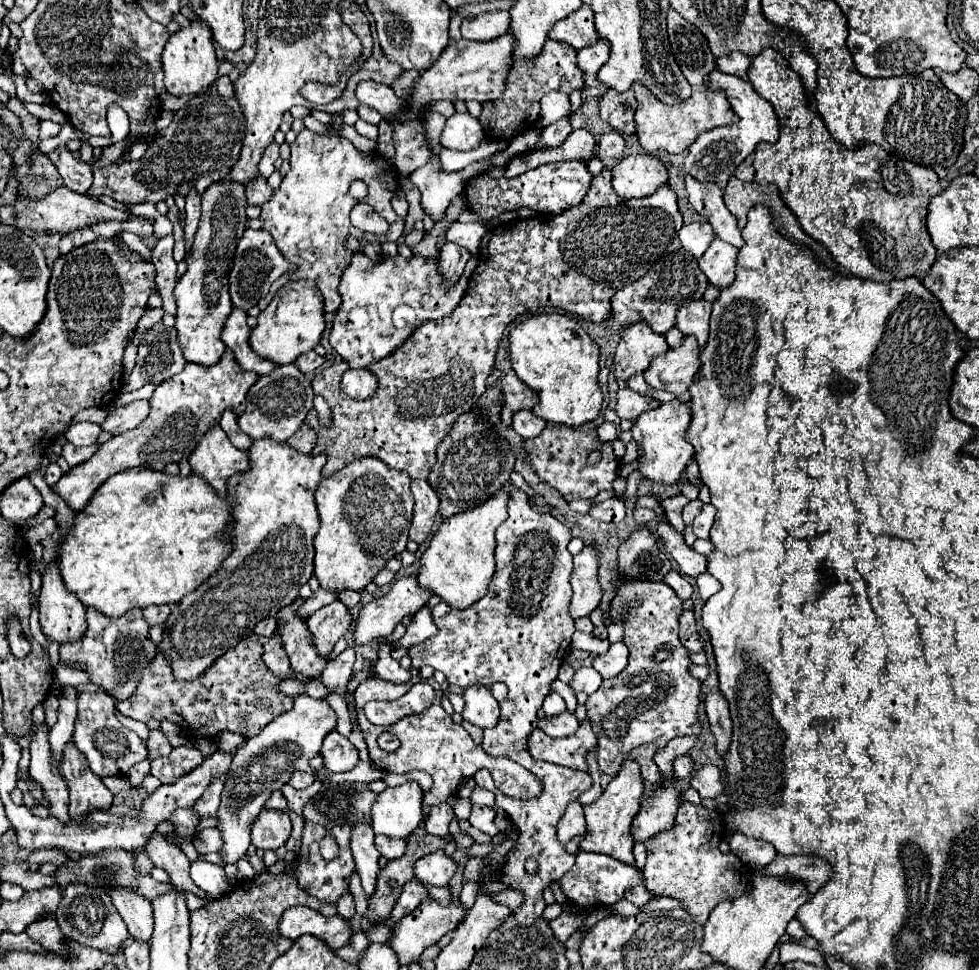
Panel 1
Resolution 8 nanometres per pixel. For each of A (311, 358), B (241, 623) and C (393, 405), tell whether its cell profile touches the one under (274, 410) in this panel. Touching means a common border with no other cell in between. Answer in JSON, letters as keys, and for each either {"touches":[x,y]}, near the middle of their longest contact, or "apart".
{"A":{"touches":[299,369]},"B":{"touches":[271,437]},"C":{"touches":[311,387]}}

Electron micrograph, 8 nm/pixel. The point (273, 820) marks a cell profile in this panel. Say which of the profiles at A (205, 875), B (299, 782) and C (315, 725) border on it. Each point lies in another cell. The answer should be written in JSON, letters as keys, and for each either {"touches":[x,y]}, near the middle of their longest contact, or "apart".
{"A":"apart","B":"apart","C":{"touches":[252,825]}}

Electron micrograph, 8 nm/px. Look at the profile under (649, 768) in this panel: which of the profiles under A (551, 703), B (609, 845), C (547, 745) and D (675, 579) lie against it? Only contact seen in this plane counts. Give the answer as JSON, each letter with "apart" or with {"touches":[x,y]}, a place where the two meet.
{"A":"apart","B":{"touches":[639,767]},"C":{"touches":[593,731]},"D":{"touches":[672,590]}}

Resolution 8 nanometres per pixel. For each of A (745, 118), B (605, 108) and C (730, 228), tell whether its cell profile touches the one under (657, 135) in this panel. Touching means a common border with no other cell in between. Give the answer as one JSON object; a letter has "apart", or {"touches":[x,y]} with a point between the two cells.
{"A":{"touches":[719,125]},"B":{"touches":[634,110]},"C":"apart"}

